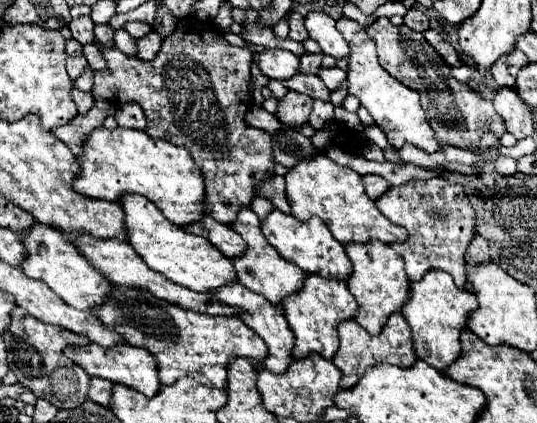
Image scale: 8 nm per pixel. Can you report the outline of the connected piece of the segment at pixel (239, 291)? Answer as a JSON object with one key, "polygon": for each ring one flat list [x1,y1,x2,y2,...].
{"polygon":[[227,283,227,287,219,287,219,291,207,291,209,295,217,297,223,305,229,305,229,307,235,307,239,313,237,317,249,325,265,343,267,343,267,361,265,361,265,367,271,371,271,373,281,373,287,369,287,365,291,363,291,349,293,349,293,335,291,335,291,329,287,327,287,319,283,317,283,313,273,307,273,303,267,303,267,299,263,299,263,295,255,293,255,291,247,291,247,287,243,287,241,283]]}

